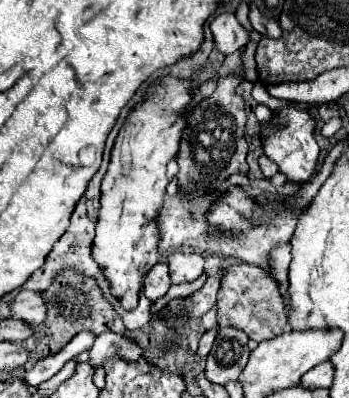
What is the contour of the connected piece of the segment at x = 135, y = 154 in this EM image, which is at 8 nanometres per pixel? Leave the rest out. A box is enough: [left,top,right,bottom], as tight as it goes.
[91,77,191,311]

